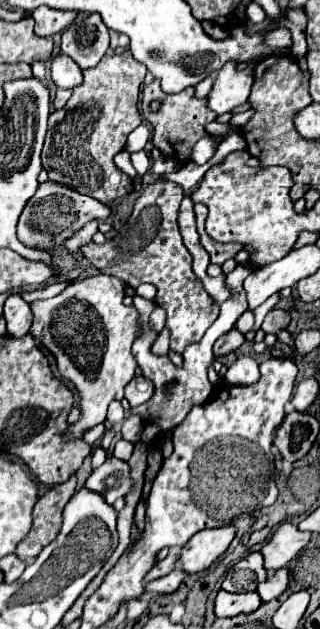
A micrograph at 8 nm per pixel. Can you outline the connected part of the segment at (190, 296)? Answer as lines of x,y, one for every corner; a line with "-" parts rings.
175,182
149,184
137,198
135,208
121,232
107,240
103,246
89,242
83,246
83,256
91,260
103,274
113,274
125,284
137,288
143,282
157,286
155,303
167,312
165,326
171,332
171,350
177,354
185,352
185,346
199,342
205,330
219,316
219,308
203,290
201,280
191,270
191,254
183,246
177,212
183,200
183,188

